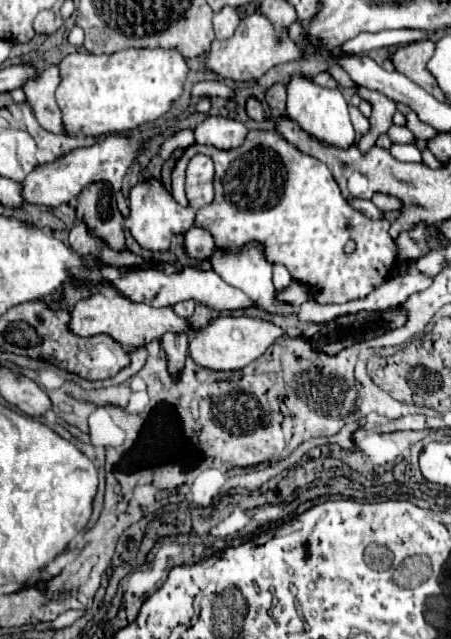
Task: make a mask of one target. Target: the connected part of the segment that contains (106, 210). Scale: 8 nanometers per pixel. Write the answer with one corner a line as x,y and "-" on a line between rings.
97,182
87,186
77,198
77,220
85,222
95,236
99,236
109,248
117,252
125,250
123,216
115,202
111,184

